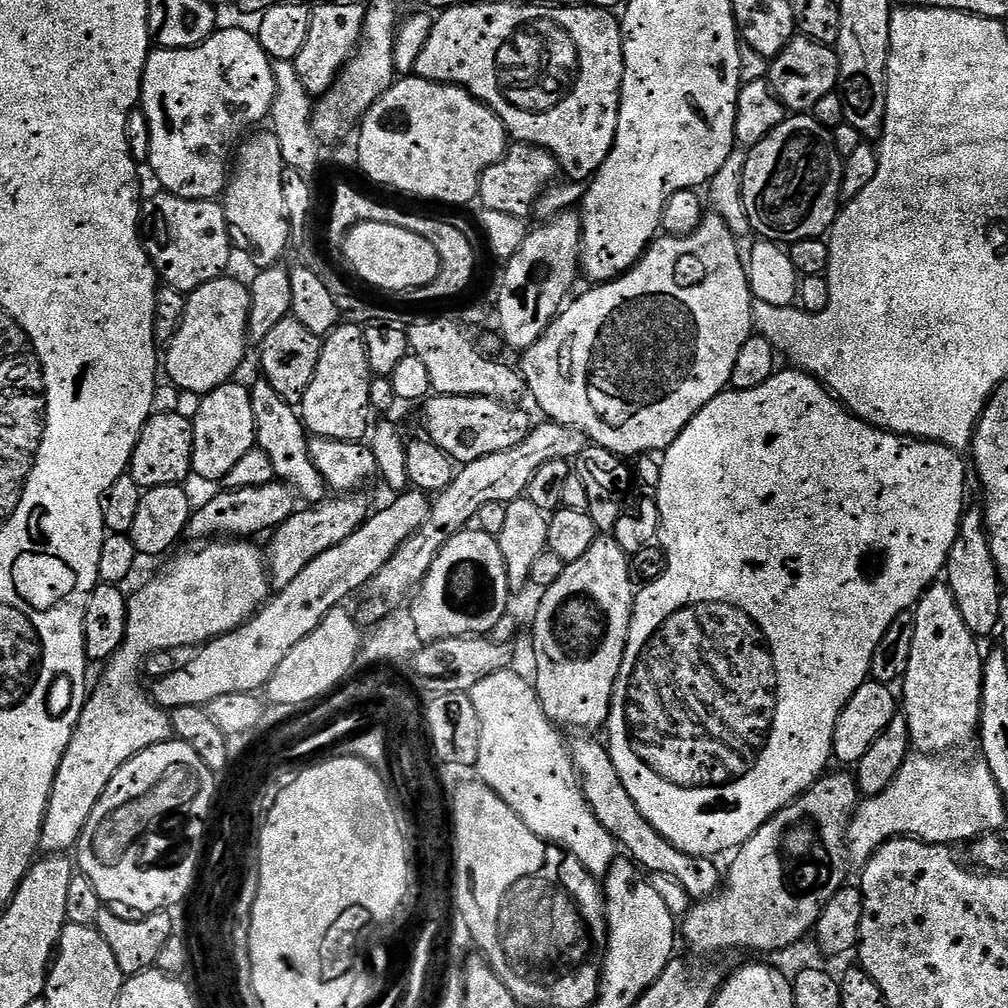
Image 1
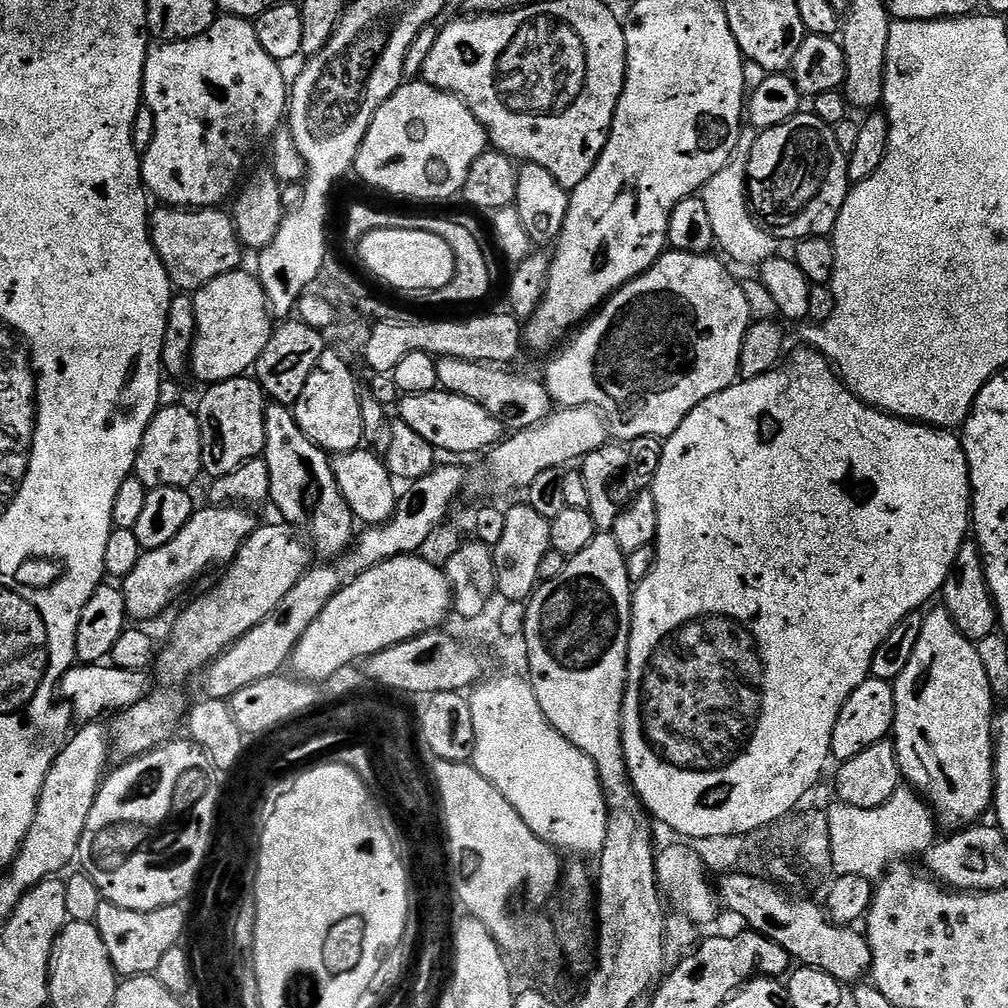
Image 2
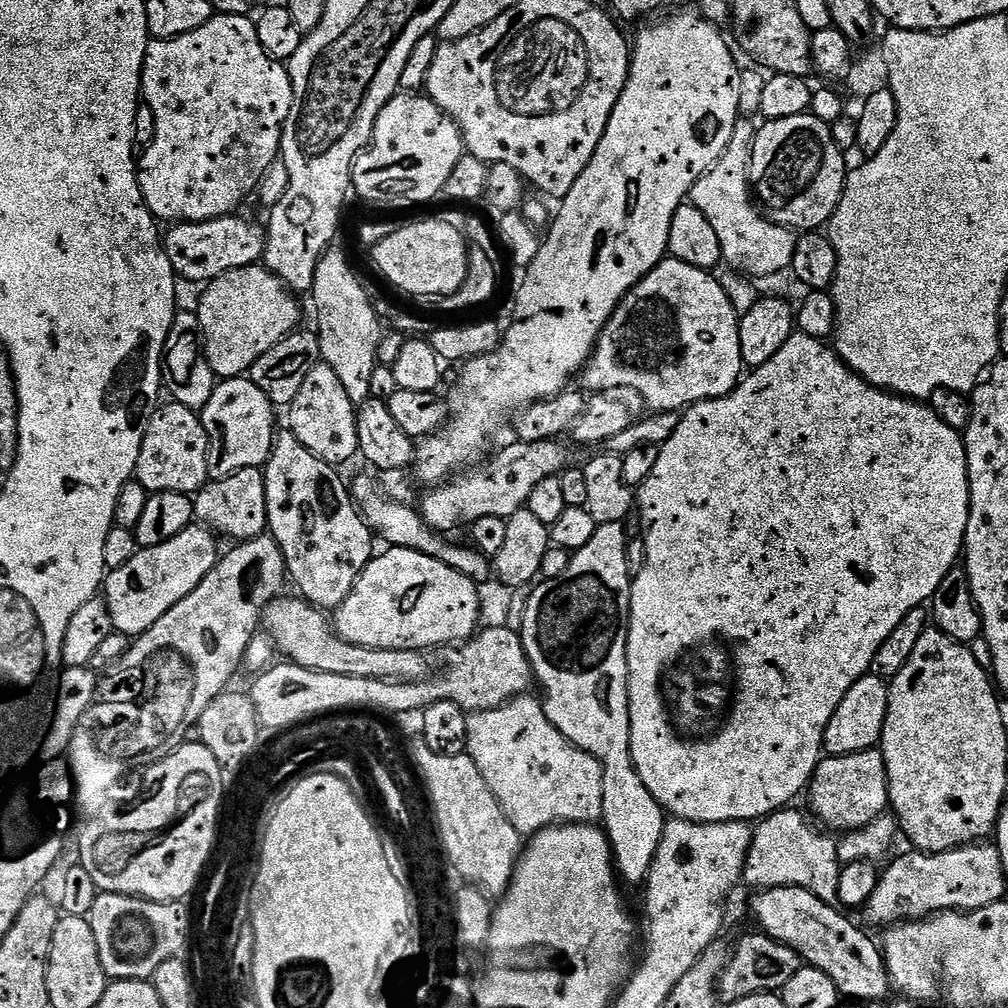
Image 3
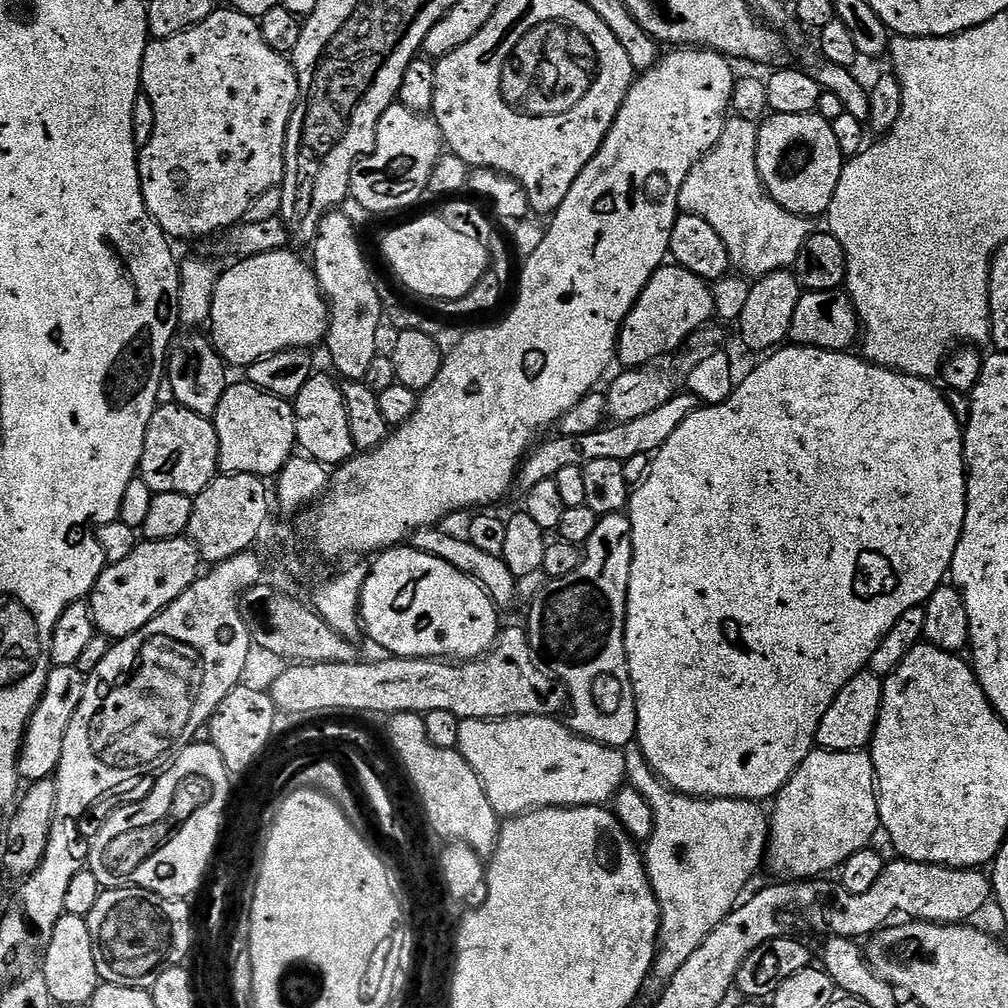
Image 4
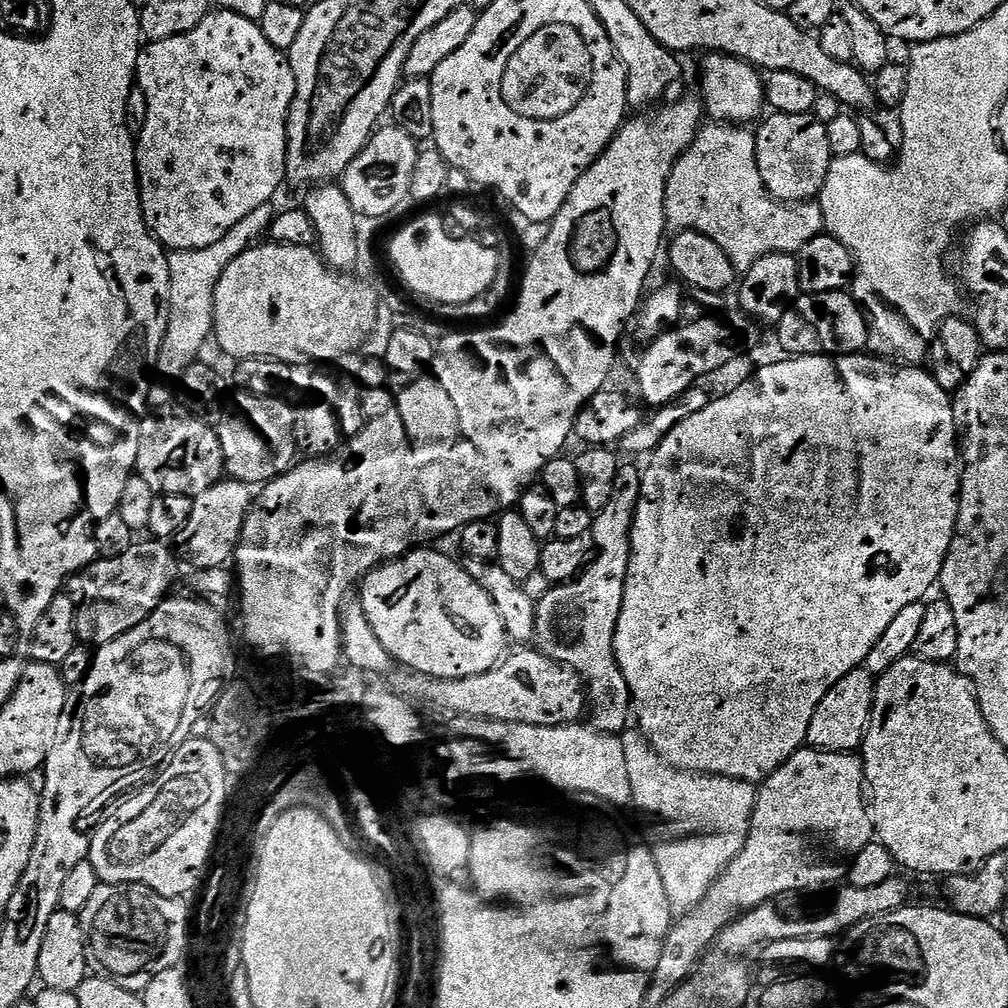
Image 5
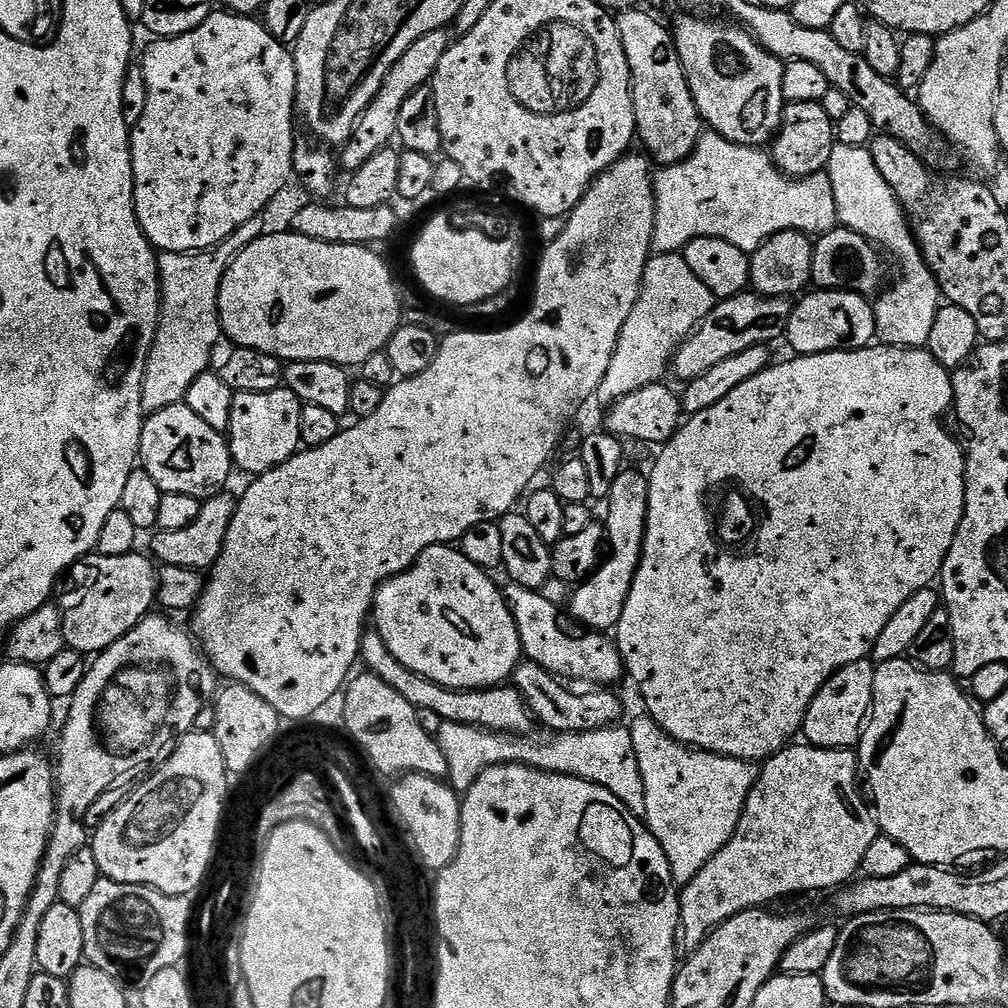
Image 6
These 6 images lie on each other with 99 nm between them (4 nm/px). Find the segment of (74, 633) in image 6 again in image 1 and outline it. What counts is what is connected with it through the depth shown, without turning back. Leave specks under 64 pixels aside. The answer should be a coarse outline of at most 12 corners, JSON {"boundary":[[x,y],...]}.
{"boundary":[[283,482],[220,490],[187,539],[256,538],[298,510]]}

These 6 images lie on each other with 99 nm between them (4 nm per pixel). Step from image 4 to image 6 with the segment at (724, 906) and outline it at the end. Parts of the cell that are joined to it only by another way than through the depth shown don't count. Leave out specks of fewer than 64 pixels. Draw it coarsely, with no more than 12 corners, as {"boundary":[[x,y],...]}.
{"boundary":[[630,727],[646,810],[686,885],[734,838],[761,765]]}

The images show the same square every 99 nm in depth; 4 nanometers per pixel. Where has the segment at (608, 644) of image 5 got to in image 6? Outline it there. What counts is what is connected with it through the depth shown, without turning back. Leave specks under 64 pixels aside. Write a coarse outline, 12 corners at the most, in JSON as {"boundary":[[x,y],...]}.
{"boundary":[[625,467],[606,507],[603,563],[570,596],[615,629],[644,549],[648,476]]}

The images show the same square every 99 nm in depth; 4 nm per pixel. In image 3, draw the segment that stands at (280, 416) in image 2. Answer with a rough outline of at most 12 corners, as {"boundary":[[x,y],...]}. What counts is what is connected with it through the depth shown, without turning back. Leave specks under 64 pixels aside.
{"boundary":[[287,430],[262,471],[287,579],[340,608],[374,533]]}

